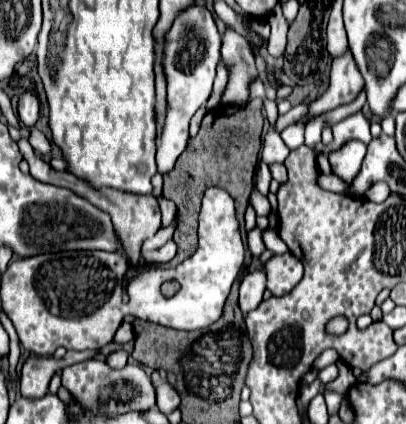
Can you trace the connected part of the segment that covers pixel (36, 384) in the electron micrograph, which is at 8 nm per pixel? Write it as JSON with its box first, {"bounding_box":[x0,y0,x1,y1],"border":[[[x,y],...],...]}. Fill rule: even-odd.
{"bounding_box":[19,350,97,398],"border":[[[69,350],[61,360],[57,360],[53,356],[27,356],[21,366],[21,374],[19,374],[21,394],[25,398],[45,396],[47,388],[49,388],[49,380],[57,370],[63,370],[65,366],[71,366],[81,360],[89,360],[95,354],[97,354],[97,350],[91,350],[91,352],[71,352]]]}

